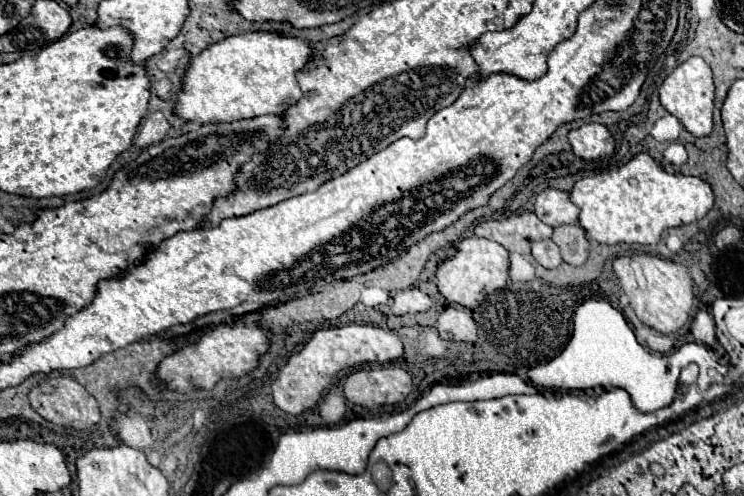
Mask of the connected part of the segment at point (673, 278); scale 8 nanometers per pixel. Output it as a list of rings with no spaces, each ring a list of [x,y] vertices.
[[[633,255],[617,257],[613,261],[613,271],[619,277],[625,295],[631,299],[635,315],[645,325],[669,335],[679,331],[687,323],[693,305],[693,281],[689,277],[687,267],[655,255]]]

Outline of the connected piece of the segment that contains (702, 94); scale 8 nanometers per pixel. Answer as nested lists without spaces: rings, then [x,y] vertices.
[[[689,57],[685,63],[681,63],[661,85],[659,89],[661,105],[675,115],[683,127],[695,135],[705,137],[711,133],[713,127],[713,99],[715,99],[715,85],[711,77],[711,67],[701,57]]]

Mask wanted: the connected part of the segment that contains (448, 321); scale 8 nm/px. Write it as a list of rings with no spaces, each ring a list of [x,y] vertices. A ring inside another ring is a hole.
[[[447,307],[437,319],[437,329],[449,341],[477,341],[477,325],[465,307]]]

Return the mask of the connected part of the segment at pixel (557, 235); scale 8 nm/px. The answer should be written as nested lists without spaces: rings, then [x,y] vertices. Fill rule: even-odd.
[[[561,225],[555,227],[551,237],[563,255],[563,261],[569,265],[583,265],[589,257],[589,239],[581,225]]]

